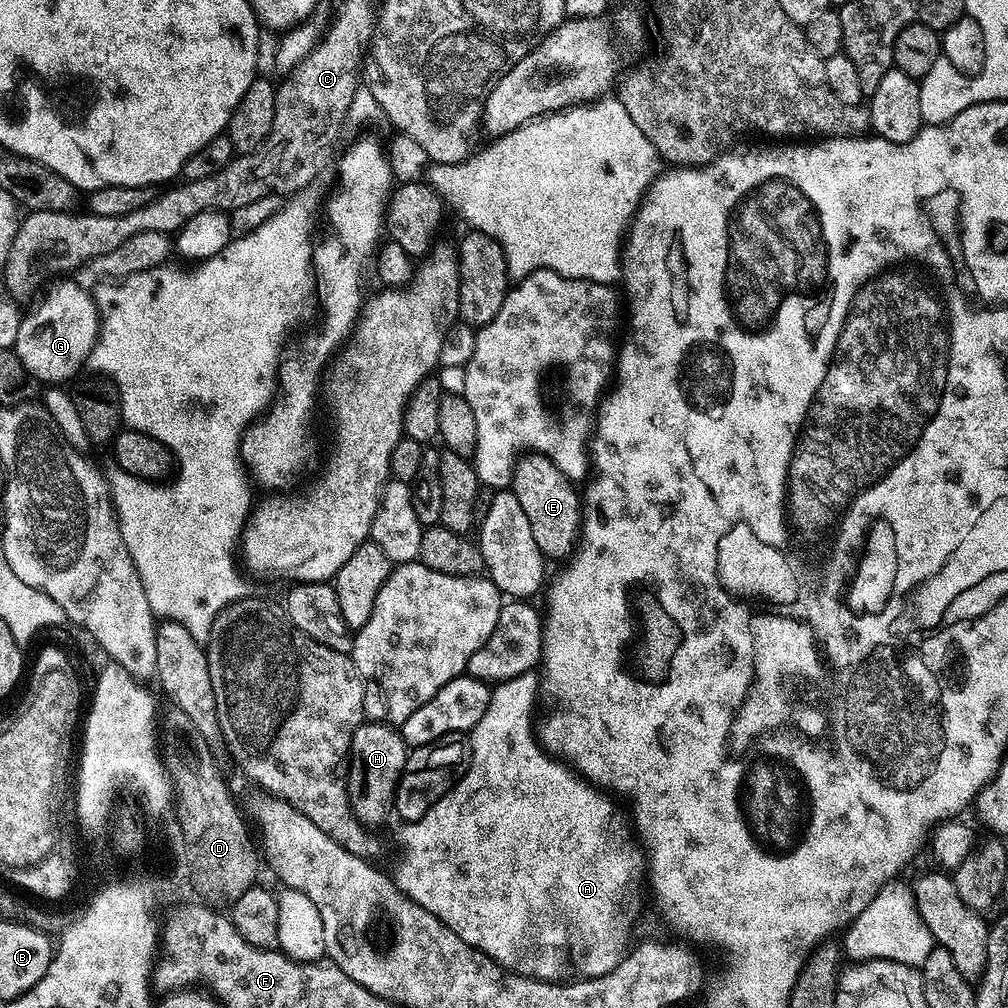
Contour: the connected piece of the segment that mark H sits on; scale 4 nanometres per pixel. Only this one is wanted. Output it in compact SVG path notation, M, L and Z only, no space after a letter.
M365 722L354 730L352 739L352 751L348 761L348 801L352 807L352 815L360 819L360 823L365 826L380 824L394 812L396 803L396 787L400 781L400 775L404 769L405 762L408 761L409 747L400 737L399 731L390 724L377 724L375 722Z

